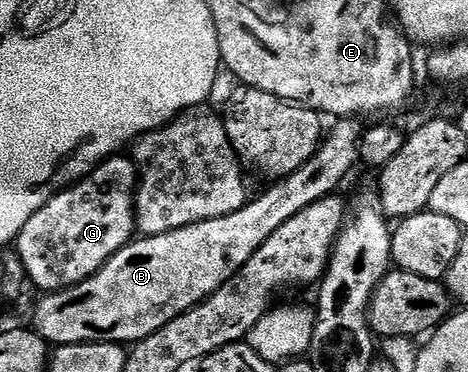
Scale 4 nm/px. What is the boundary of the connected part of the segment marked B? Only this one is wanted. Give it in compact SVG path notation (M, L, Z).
M342 118L337 121L334 129L329 129L318 152L300 170L292 173L284 180L279 180L256 200L251 199L246 207L220 218L205 220L192 226L184 226L180 230L165 232L159 236L142 236L135 238L121 248L111 260L98 271L95 276L80 282L71 288L59 292L51 292L41 297L38 309L34 312L32 328L47 341L50 346L64 344L121 344L133 346L140 340L146 340L156 334L168 322L180 318L184 313L191 312L204 303L216 290L220 290L236 273L244 267L296 214L300 214L312 202L320 202L325 196L333 196L338 187L350 176L354 167L359 167L360 157L358 145L362 143L364 133L363 121L358 118Z

